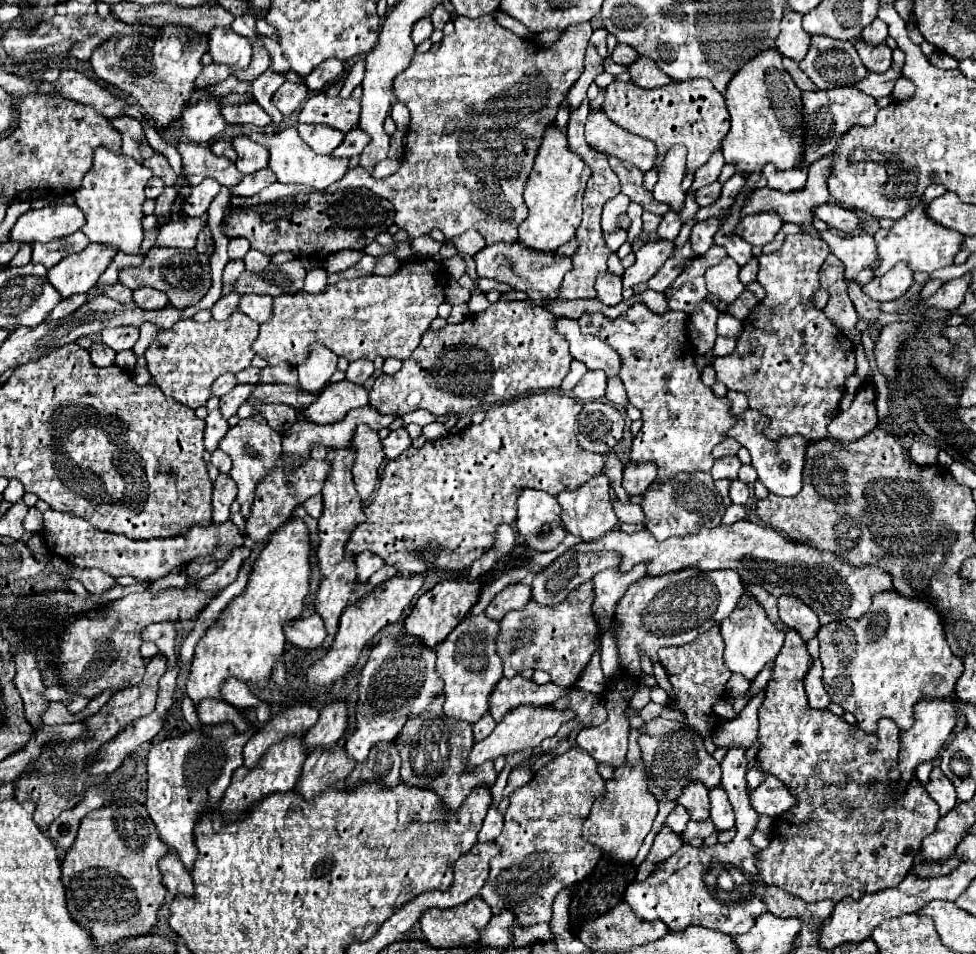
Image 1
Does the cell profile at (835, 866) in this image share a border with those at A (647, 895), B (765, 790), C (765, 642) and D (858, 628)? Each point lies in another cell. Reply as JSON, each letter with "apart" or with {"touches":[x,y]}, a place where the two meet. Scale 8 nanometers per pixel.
{"A":{"touches":[760,876]},"B":{"touches":[784,785]},"C":{"touches":[774,625]},"D":{"touches":[877,725]}}

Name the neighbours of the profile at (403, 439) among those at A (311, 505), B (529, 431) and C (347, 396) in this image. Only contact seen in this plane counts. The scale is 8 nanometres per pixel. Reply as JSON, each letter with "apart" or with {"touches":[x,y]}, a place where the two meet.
{"A":"apart","B":{"touches":[401,453]},"C":"apart"}

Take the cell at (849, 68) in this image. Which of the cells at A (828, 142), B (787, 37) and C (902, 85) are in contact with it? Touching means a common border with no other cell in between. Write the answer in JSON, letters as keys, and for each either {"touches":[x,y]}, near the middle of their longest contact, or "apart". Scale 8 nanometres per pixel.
{"A":{"touches":[835,87]},"B":{"touches":[807,49]},"C":"apart"}

